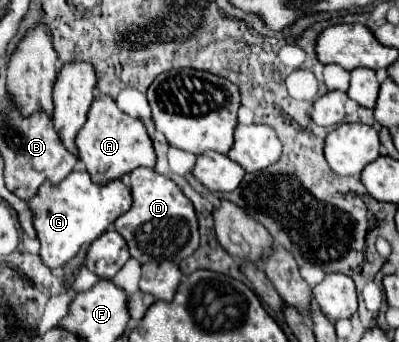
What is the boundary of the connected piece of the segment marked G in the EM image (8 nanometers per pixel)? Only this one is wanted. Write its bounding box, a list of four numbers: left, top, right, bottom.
[28,170,132,268]

